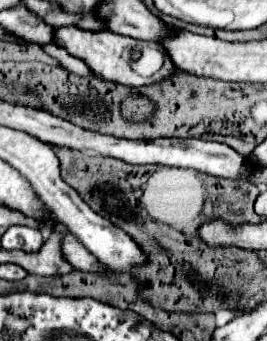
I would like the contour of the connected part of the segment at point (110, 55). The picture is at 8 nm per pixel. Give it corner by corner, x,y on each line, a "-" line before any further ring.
64,25
64,27
56,29
56,43
60,47
64,47
70,55
84,59
88,63
88,67
96,75
102,75
108,81
118,81
118,83
128,85
128,87
142,87
142,85
150,85
150,83
166,81
176,71
176,65
172,63
172,59
166,57
160,73
156,73
154,77
140,77
134,71
134,67
132,67
132,63
136,61
136,39
124,37
124,35
116,35
110,29
104,29
104,31
84,31
82,27
68,27
68,25

